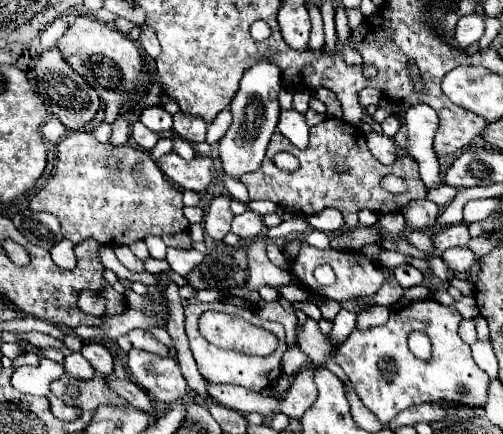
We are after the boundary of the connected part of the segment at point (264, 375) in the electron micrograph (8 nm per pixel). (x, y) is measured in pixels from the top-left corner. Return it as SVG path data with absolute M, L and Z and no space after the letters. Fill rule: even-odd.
M190 298L188 300L188 306L186 306L186 336L190 340L190 348L192 348L192 354L196 358L196 364L198 364L198 370L200 374L204 376L206 382L210 384L234 384L234 386L244 386L252 392L260 392L262 388L266 386L272 386L280 374L282 374L282 354L286 352L286 342L284 342L284 326L280 326L278 322L268 322L268 320L260 320L258 316L254 316L252 310L248 308L238 308L238 306L232 306L224 300L214 300L214 302L200 302L198 298ZM206 310L214 310L214 312L228 312L228 314L234 314L234 316L240 316L244 320L250 320L250 324L254 326L260 326L268 332L272 332L276 338L278 338L278 348L270 354L270 356L248 356L248 354L238 354L238 352L232 352L232 350L222 350L222 348L216 348L212 346L210 342L204 340L204 336L200 334L198 330L198 318L202 312Z

